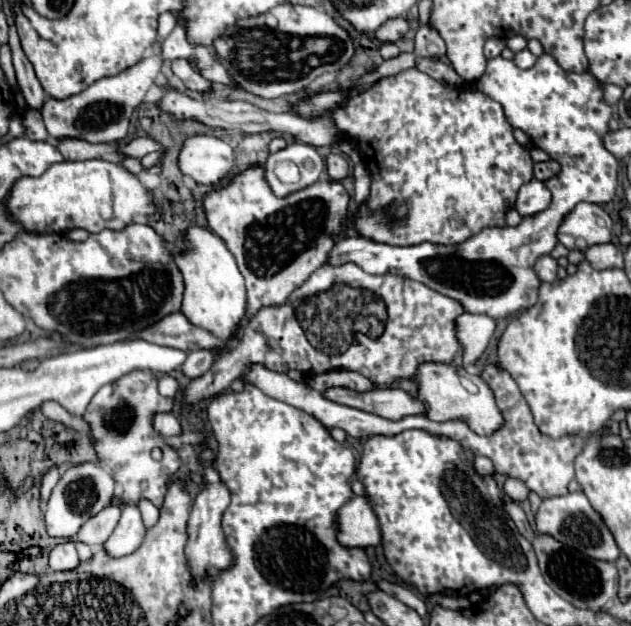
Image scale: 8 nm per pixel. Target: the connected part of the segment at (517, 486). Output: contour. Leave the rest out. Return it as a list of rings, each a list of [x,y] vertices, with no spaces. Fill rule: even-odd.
[[[509,477],[509,479],[505,481],[505,495],[507,495],[509,499],[513,499],[513,501],[525,501],[527,495],[529,495],[529,489],[525,487],[523,481]]]

